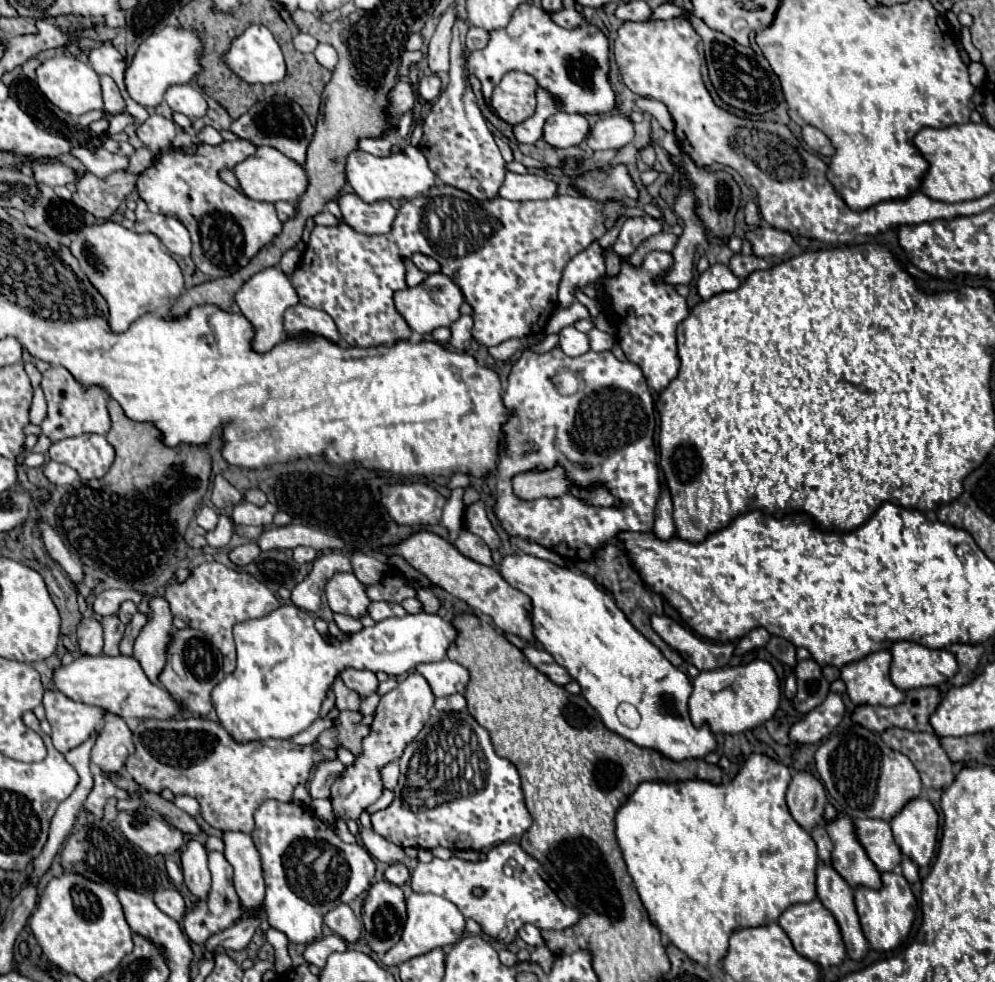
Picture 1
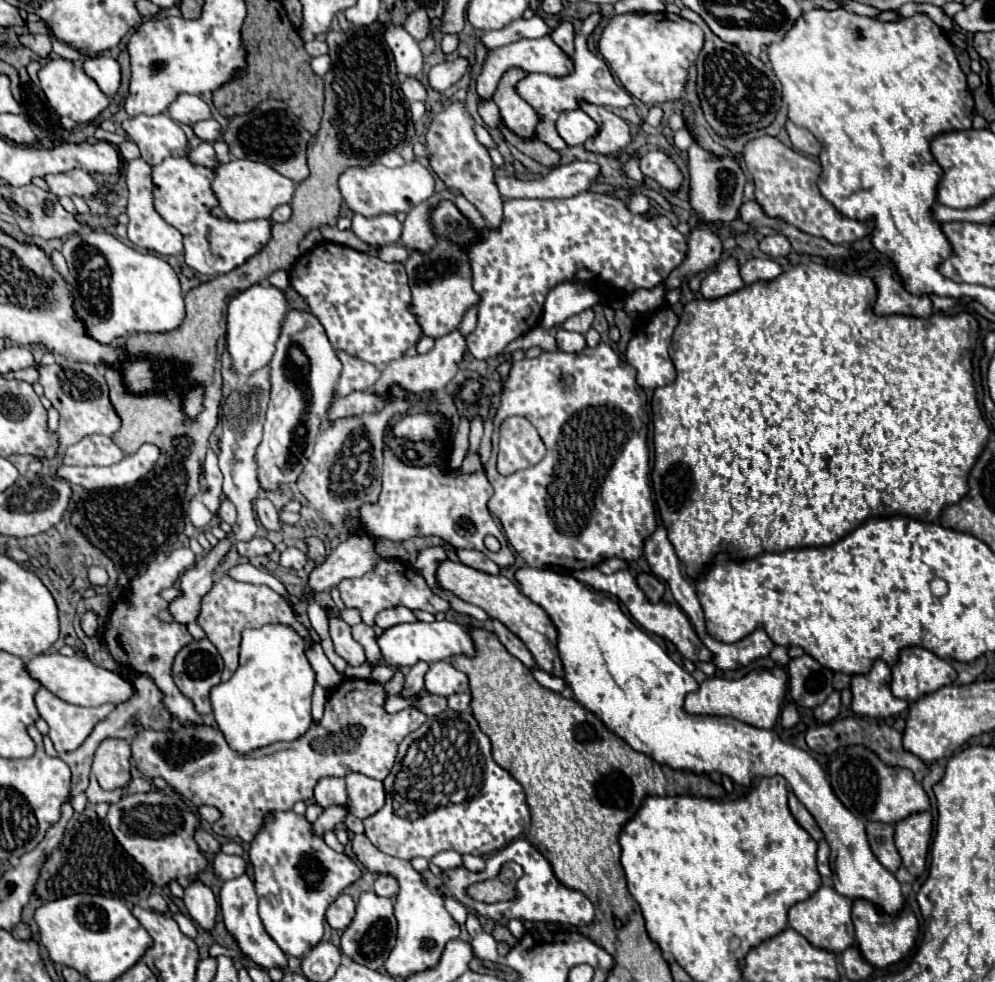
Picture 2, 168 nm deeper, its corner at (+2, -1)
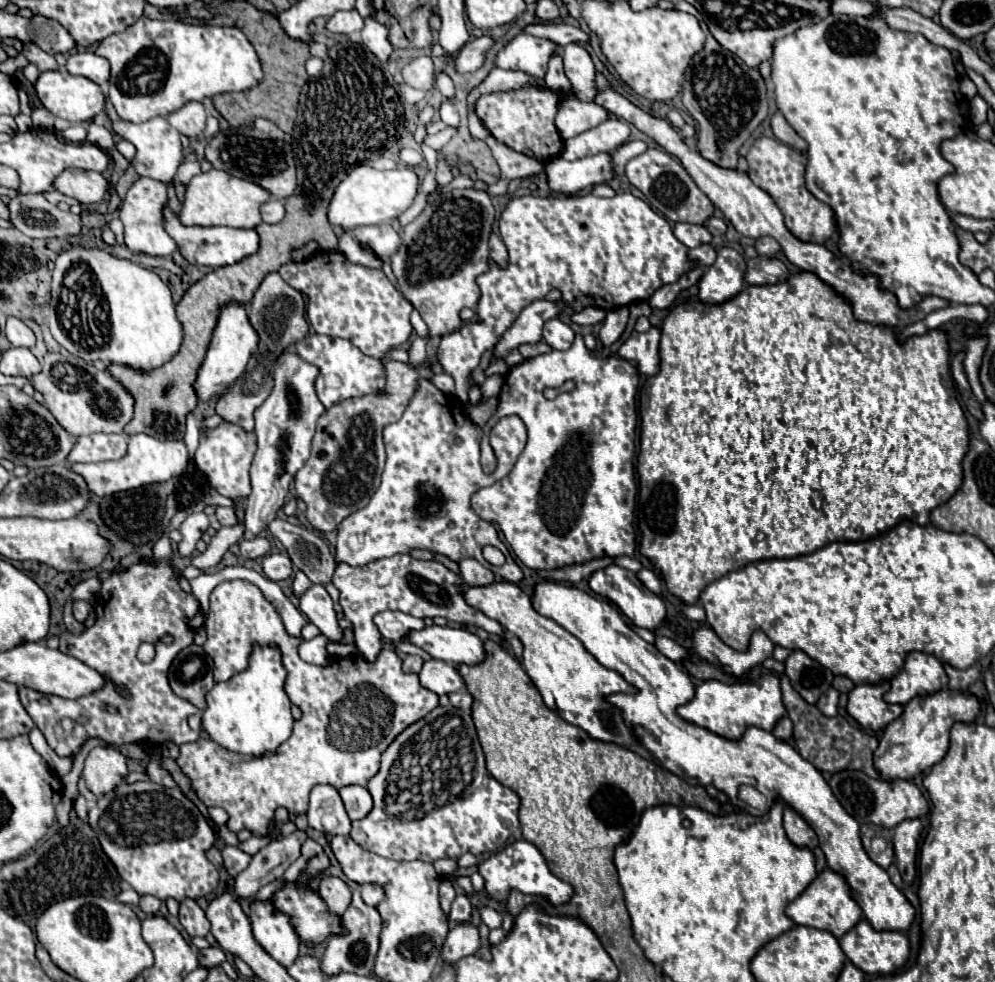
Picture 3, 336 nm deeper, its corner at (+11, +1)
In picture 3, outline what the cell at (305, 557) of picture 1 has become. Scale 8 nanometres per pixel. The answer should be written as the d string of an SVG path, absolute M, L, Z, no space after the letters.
M271 553L267 557L263 557L263 571L269 579L273 581L281 581L281 579L287 579L291 577L293 573L293 565L291 565L291 559L283 553Z

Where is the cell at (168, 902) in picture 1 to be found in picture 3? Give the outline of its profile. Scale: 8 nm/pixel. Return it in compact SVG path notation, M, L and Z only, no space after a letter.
M143 895L141 903L139 903L139 907L145 915L155 915L159 911L159 905L161 905L161 899L157 899L153 895Z

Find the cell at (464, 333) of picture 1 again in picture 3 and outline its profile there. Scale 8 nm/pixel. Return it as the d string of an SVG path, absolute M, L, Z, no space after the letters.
M385 359L383 365L385 365L385 375L387 375L387 385L383 391L373 393L373 395L343 399L343 401L335 403L333 407L329 407L319 417L317 431L311 441L311 457L295 475L295 495L307 503L305 515L317 531L327 533L327 531L337 529L339 523L347 515L363 509L371 501L373 493L377 491L377 487L381 483L381 473L385 467L385 447L383 447L381 431L387 423L393 423L403 415L405 407L409 405L409 401L413 399L413 395L417 391L417 381L421 379L419 371L409 363Z

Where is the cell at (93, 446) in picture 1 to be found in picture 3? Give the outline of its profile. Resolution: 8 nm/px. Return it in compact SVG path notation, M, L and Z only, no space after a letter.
M93 433L75 439L75 445L69 453L69 461L75 463L97 463L97 461L113 461L121 459L127 451L127 437L125 435L107 435L107 433Z

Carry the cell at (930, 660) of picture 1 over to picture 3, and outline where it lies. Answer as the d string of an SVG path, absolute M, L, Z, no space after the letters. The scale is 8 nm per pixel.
M911 651L901 671L891 679L891 689L885 693L887 703L905 705L915 695L927 695L947 687L943 663L921 651Z

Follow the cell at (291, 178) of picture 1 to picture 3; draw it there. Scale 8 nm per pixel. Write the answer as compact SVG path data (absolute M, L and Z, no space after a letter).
M211 169L207 173L195 175L185 193L181 207L181 223L185 225L229 225L229 227L257 227L261 223L259 207L271 199L271 193L247 179L231 175L221 169Z

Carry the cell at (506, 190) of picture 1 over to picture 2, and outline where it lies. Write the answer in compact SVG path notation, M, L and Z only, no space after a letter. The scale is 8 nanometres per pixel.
M572 161L554 167L548 175L536 181L520 181L514 177L496 177L496 185L506 199L562 199L574 197L590 189L598 179L600 165L590 161Z

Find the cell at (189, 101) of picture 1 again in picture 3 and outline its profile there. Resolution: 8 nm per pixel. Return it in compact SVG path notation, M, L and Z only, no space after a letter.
M189 101L181 109L167 115L169 123L187 137L201 137L205 129L205 109L199 101Z

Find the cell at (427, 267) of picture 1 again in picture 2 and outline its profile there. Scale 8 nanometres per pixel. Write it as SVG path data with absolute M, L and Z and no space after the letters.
M444 189L434 193L434 197L430 197L430 201L424 201L422 205L416 205L404 221L404 231L402 231L402 239L398 241L398 245L404 245L408 251L428 251L430 247L434 247L436 243L436 233L434 233L434 223L430 221L430 213L436 209L438 203L442 201L452 201L454 199L454 191Z

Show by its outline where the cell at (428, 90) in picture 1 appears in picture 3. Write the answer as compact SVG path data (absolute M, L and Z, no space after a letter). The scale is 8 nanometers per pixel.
M483 35L479 39L465 43L465 47L461 47L461 51L455 55L457 73L469 73L479 69L485 61L485 53L493 47L493 43L495 39L491 39L489 35Z

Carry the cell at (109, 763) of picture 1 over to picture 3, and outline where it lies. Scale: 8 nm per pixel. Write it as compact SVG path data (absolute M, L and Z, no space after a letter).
M95 747L83 767L87 787L99 797L113 791L127 775L127 759L115 747Z

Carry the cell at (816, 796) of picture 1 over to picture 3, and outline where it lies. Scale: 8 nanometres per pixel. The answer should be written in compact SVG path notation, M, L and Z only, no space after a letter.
M785 805L783 827L785 827L785 833L787 833L787 837L791 839L793 845L797 845L797 847L809 847L809 849L815 849L819 845L817 835L809 827L809 823L797 811L793 811L793 807L789 807L789 805Z

